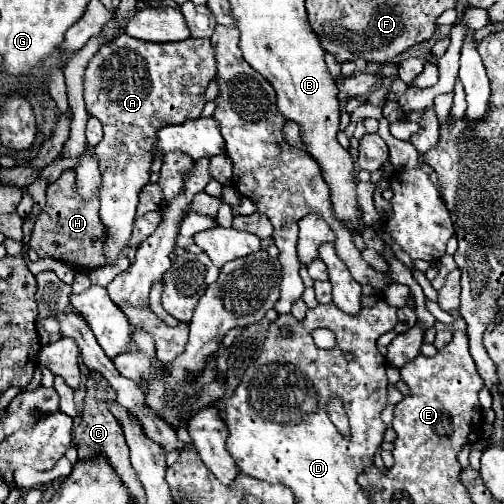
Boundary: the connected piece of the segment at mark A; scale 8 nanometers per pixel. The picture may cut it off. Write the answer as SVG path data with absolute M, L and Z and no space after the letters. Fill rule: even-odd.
M122 34L104 44L90 60L84 74L84 102L88 114L96 116L104 126L104 138L96 146L96 158L102 176L100 218L108 230L104 252L110 264L116 262L130 240L138 194L150 182L156 130L174 122L186 122L188 118L200 118L206 104L204 92L214 74L214 46L204 38L154 44Z

